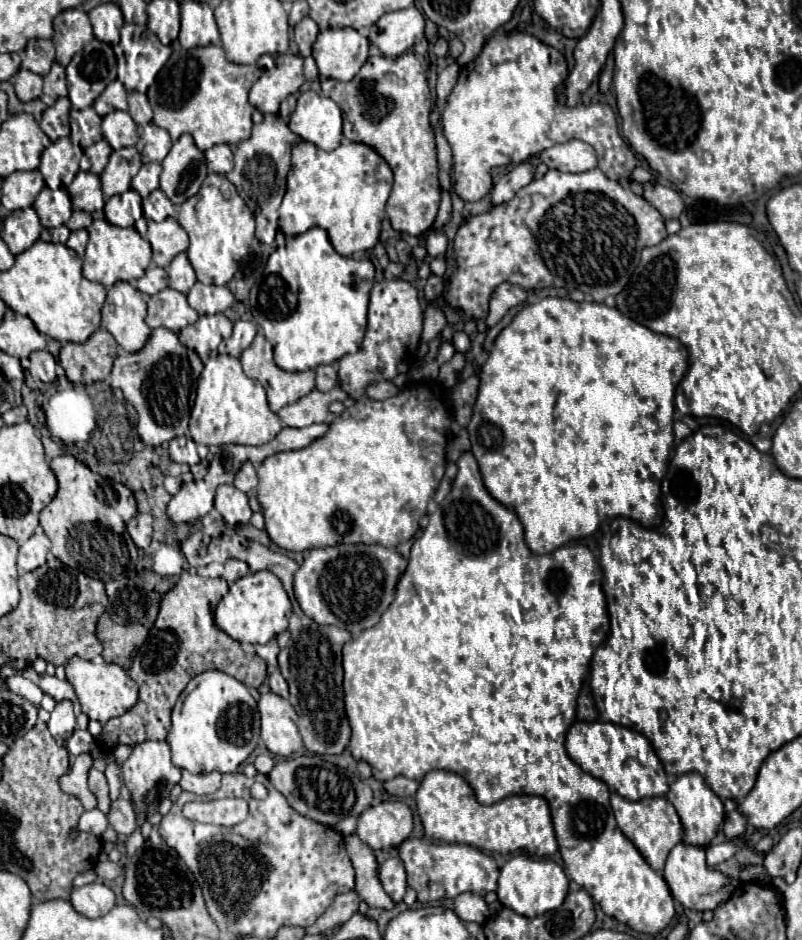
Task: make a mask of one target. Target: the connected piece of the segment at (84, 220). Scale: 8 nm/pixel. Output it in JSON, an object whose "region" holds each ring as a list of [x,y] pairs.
{"region":[[[74,211],[70,221],[66,223],[66,227],[70,231],[76,231],[76,229],[88,229],[92,225],[92,215],[90,213],[84,213],[84,211]]]}

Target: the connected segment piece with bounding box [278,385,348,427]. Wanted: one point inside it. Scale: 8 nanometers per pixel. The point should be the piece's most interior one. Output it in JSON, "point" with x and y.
{"point":[313,408]}

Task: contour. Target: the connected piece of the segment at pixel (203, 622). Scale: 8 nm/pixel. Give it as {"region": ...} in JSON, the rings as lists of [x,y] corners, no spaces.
{"region":[[[184,571],[180,581],[170,589],[162,603],[158,619],[146,639],[146,643],[140,647],[140,653],[136,653],[130,677],[140,687],[138,703],[124,713],[122,717],[116,717],[108,721],[96,737],[98,745],[116,747],[116,745],[138,745],[146,739],[164,741],[170,731],[170,713],[174,703],[178,701],[178,695],[184,691],[188,681],[196,677],[202,671],[218,669],[226,671],[228,675],[236,677],[248,687],[260,687],[266,679],[266,663],[258,655],[246,655],[238,641],[228,637],[222,629],[214,623],[214,605],[228,593],[228,583],[224,579],[204,579],[200,575],[194,575],[190,571]]]}

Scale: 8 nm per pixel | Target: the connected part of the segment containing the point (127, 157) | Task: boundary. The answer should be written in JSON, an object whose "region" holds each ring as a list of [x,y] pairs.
{"region":[[[124,147],[114,151],[106,169],[100,175],[104,197],[110,199],[116,193],[128,191],[132,177],[140,171],[140,165],[142,165],[140,153],[134,147]]]}

